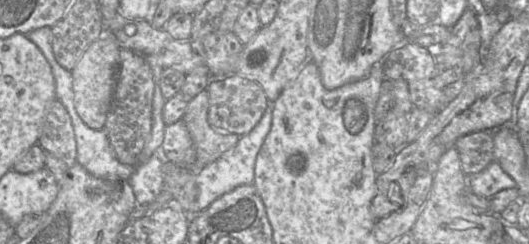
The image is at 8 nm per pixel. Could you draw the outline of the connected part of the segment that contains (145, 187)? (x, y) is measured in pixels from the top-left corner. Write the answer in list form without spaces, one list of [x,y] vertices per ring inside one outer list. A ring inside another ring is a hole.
[[[156,152],[145,163],[139,165],[127,180],[133,189],[138,205],[153,202],[151,192],[156,192],[158,196],[163,189],[163,161],[161,153]]]

